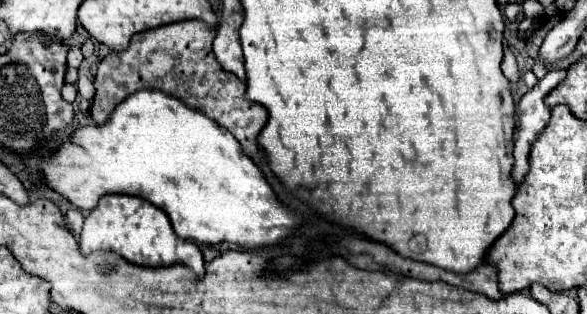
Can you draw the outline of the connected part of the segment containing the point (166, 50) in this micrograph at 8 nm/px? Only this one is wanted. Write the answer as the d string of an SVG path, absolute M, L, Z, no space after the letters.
M179 21L157 29L143 31L131 37L125 51L111 51L101 63L95 75L95 97L91 101L91 119L95 125L103 125L113 109L129 95L141 89L175 91L187 107L199 109L219 125L227 127L233 137L241 143L243 151L251 157L259 151L257 135L267 123L267 109L245 99L245 83L235 75L221 69L217 63L211 43L215 31L203 21Z

